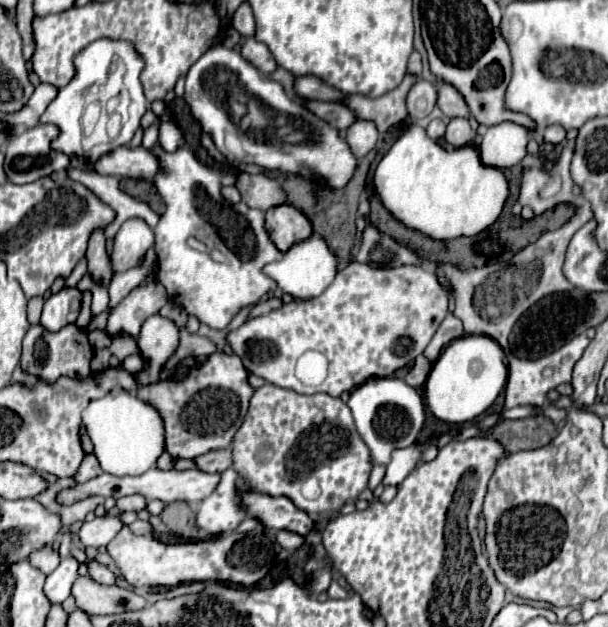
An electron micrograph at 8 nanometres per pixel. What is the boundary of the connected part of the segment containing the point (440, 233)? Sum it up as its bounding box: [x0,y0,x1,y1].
[373,123,509,239]

